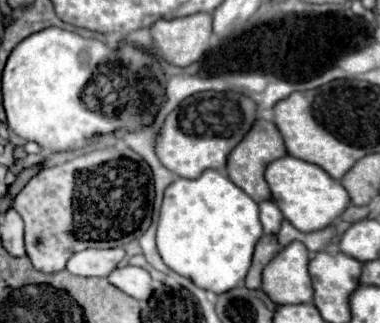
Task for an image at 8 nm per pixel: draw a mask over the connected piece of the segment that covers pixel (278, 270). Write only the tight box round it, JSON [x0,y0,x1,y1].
[261,242,313,304]

